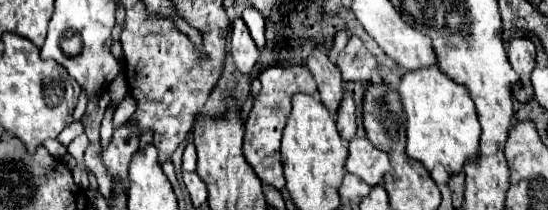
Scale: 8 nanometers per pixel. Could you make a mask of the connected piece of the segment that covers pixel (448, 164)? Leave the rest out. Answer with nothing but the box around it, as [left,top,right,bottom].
[398,67,480,173]

